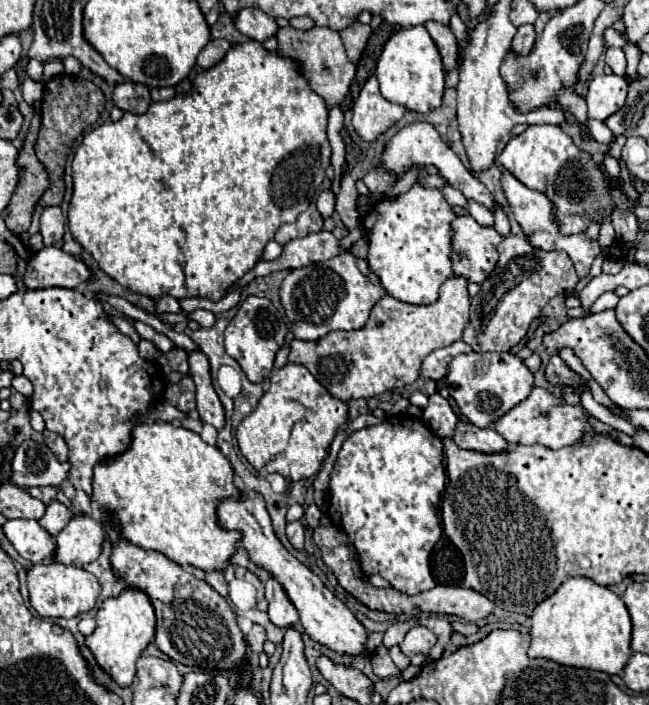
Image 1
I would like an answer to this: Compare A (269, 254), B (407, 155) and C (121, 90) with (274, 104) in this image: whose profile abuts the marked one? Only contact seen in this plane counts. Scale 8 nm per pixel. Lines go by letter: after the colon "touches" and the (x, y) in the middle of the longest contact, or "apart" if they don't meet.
A: touches (264, 247)
B: apart
C: touches (139, 113)

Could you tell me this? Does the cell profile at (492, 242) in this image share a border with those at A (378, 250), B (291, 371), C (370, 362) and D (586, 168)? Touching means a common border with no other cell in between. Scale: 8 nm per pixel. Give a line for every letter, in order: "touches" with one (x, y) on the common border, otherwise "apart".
A: touches (451, 245)
B: apart
C: touches (463, 276)
D: apart

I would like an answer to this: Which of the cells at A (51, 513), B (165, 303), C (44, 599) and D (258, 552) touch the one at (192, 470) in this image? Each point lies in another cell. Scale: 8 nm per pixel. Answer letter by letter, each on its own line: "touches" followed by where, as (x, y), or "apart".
A: touches (65, 526)
B: apart
C: touches (67, 564)
D: touches (218, 519)

